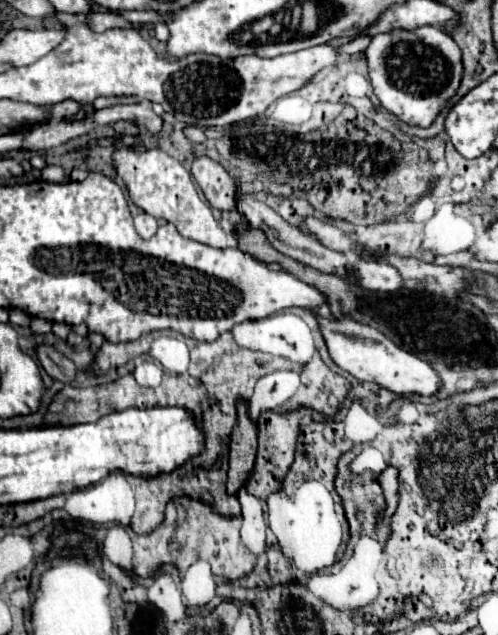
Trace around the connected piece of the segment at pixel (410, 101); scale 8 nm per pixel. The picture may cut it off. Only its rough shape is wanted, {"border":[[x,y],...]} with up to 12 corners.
{"border":[[436,26],[376,34],[382,108],[428,128],[458,92],[462,52]]}

